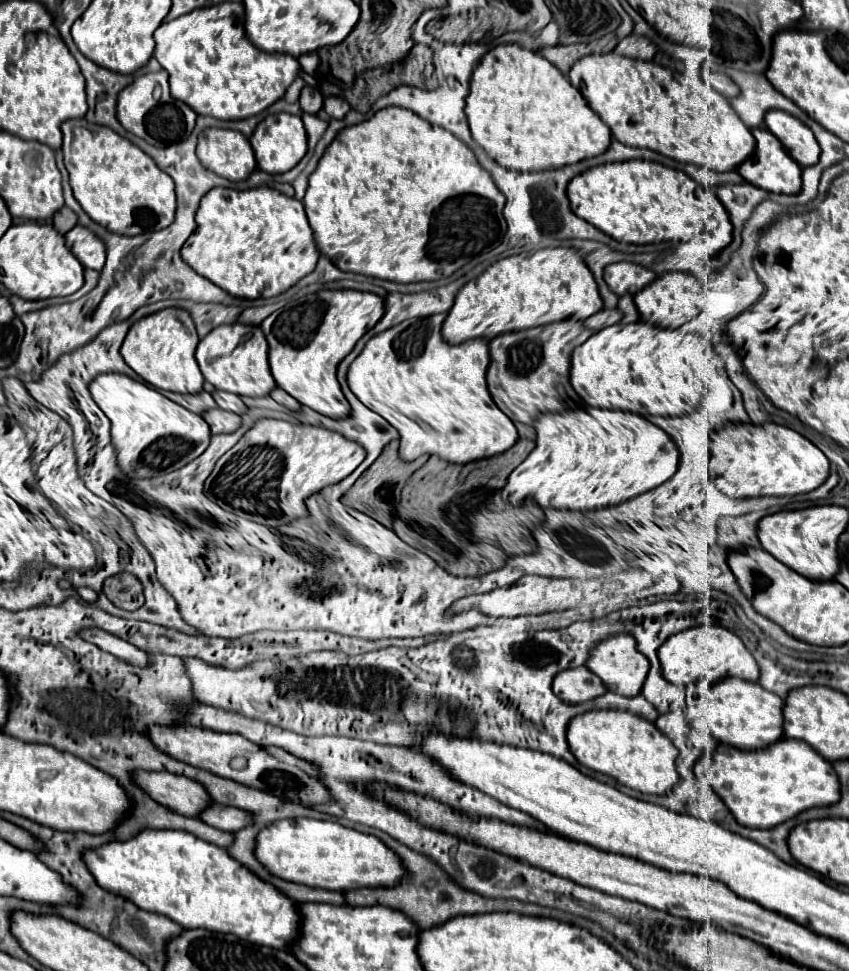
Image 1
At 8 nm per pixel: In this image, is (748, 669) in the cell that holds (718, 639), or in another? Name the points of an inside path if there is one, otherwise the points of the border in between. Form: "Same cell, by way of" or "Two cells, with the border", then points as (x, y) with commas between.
Same cell, by way of (731, 651)

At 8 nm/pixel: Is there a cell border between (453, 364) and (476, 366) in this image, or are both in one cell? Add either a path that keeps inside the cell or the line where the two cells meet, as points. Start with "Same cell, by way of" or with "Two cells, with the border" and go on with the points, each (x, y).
Same cell, by way of (465, 365)

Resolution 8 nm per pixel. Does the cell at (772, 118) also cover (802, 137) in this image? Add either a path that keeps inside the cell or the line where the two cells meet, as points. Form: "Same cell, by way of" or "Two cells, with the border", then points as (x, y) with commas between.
Same cell, by way of (789, 122), (805, 135)

